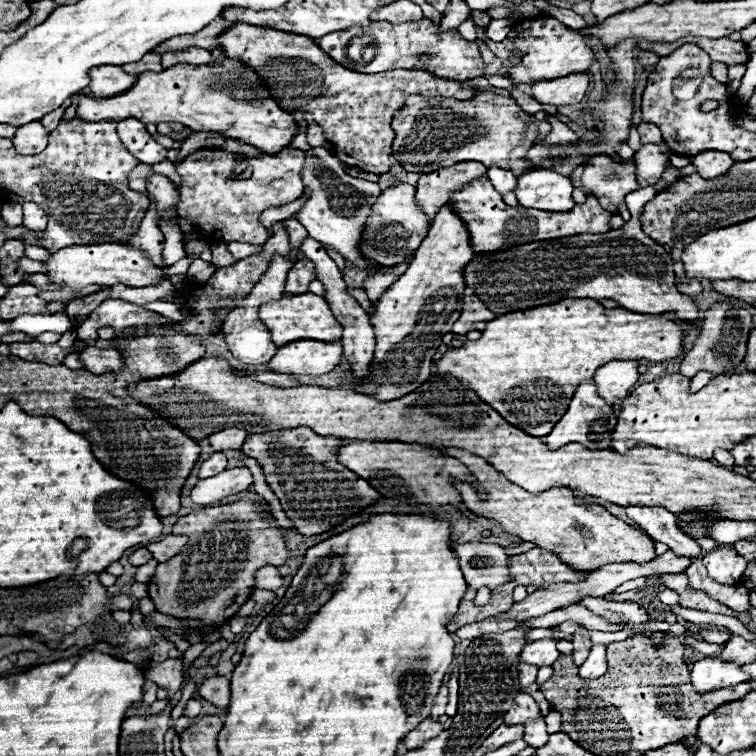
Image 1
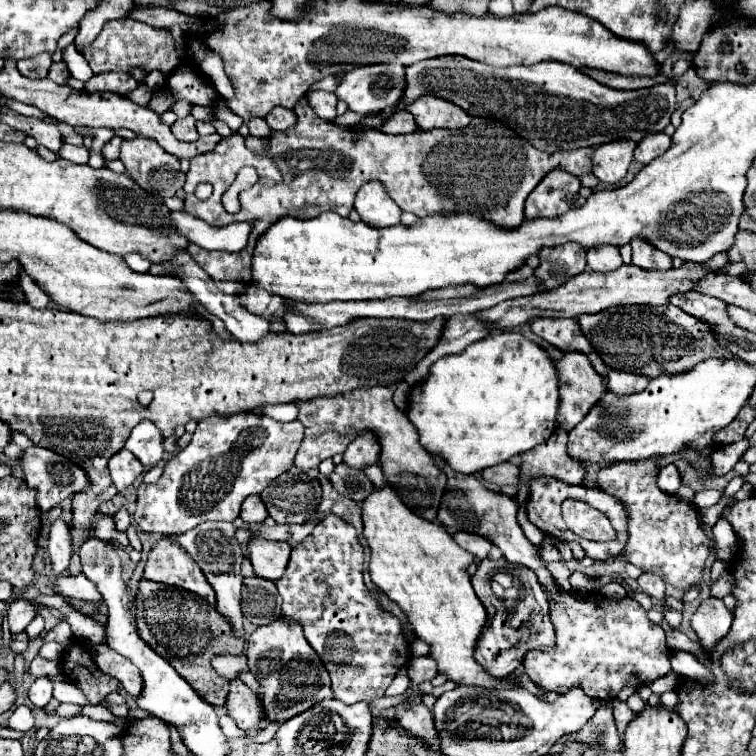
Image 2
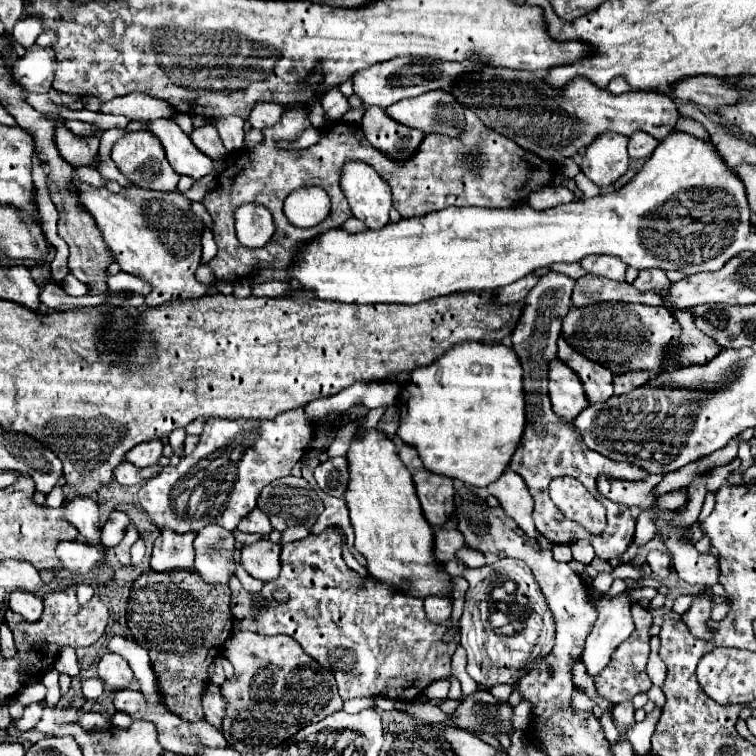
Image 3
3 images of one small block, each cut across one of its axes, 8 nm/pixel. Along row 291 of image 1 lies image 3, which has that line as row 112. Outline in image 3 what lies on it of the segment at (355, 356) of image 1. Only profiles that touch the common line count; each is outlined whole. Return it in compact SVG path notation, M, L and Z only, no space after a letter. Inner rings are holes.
M334 88L322 94L320 104L322 104L326 116L328 116L332 122L340 122L342 116L350 110L350 106L348 106L348 98L346 98L340 90L334 90Z

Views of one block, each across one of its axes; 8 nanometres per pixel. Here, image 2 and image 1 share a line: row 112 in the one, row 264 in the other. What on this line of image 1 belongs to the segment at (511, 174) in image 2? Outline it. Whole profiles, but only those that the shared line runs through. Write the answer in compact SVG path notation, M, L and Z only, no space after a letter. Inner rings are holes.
M302 258L288 272L288 280L286 280L284 294L286 296L288 294L304 294L304 292L308 292L308 284L312 280L316 280L316 266L308 258Z

